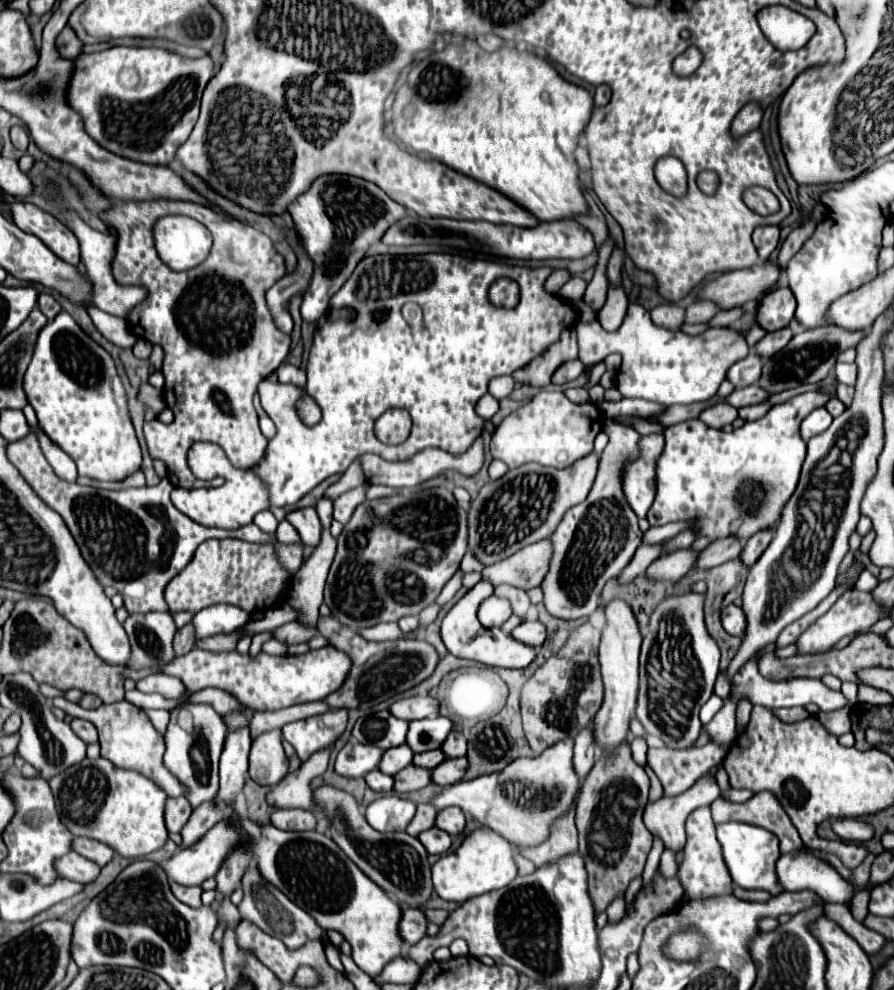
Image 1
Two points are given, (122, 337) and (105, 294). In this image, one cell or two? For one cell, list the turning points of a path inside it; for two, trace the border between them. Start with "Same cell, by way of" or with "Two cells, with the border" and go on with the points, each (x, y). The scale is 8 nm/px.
Two cells, with the border (93, 305), (96, 306), (96, 308), (99, 308), (100, 310), (106, 312), (106, 314), (116, 316), (116, 318), (127, 319)

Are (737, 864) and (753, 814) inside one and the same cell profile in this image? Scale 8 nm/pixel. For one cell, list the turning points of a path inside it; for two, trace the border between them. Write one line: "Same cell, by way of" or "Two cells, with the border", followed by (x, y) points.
Two cells, with the border (715, 824), (743, 822), (765, 828), (777, 836), (781, 854)

